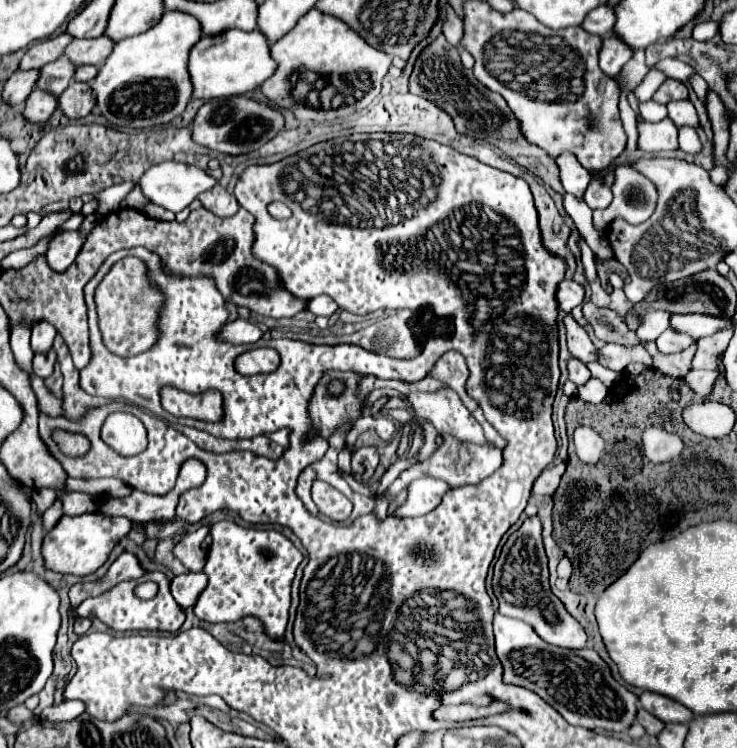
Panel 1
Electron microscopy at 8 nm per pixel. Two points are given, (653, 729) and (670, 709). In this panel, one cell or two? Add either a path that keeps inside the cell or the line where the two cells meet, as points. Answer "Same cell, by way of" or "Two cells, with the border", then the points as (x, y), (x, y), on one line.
Two cells, with the border (639, 706), (643, 707), (645, 710), (647, 710), (647, 712), (653, 714), (653, 716), (659, 718), (659, 720), (662, 720), (666, 725)

